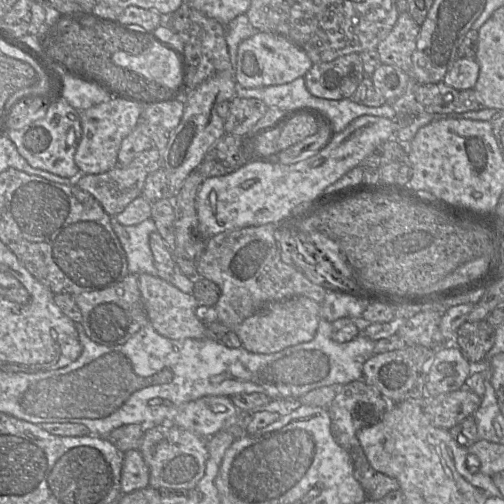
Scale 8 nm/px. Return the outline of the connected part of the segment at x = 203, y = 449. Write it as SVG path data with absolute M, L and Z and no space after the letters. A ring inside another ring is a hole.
M160 425L160 426L154 426L154 427L145 427L143 440L140 445L139 451L142 455L145 463L147 464L147 466L149 468L149 473L150 473L149 487L159 490L159 491L162 491L161 493L165 494L165 495L166 495L166 493L164 493L164 492L166 492L166 491L188 491L188 490L195 489L198 482L204 476L205 469L206 469L206 462L208 460L208 449L207 449L206 443L207 443L206 438L198 436L192 432L189 432L187 430L184 430L184 429L174 426L174 425Z

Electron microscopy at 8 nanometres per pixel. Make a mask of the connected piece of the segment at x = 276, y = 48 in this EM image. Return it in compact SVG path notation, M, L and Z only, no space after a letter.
M257 31L238 47L235 78L238 85L244 88L286 84L304 77L312 65L307 53L286 37Z

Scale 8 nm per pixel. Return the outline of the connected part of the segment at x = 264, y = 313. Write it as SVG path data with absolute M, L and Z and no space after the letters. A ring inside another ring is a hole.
M294 296L282 301L270 303L231 329L239 337L243 348L251 353L272 354L287 347L311 341L321 319L321 305L305 296Z

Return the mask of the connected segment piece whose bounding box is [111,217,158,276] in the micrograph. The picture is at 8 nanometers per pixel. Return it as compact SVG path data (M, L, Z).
M111 217L111 227L125 252L129 273L158 276L149 245L150 234L157 231L154 221L149 218L137 225L124 226Z

